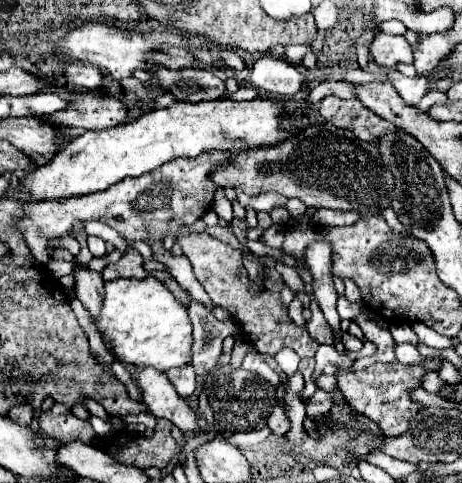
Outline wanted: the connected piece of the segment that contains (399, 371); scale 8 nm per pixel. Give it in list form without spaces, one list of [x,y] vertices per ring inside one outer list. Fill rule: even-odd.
[[[427,360],[425,364],[409,364],[409,366],[391,362],[391,364],[373,364],[359,372],[349,372],[339,368],[335,376],[337,376],[339,390],[343,392],[345,400],[353,406],[353,410],[377,422],[383,428],[385,436],[395,438],[407,432],[411,416],[415,416],[415,412],[421,410],[421,404],[415,404],[411,400],[411,392],[415,388],[421,388],[421,376],[425,372],[435,372],[439,368],[441,368],[441,362],[437,360]]]

